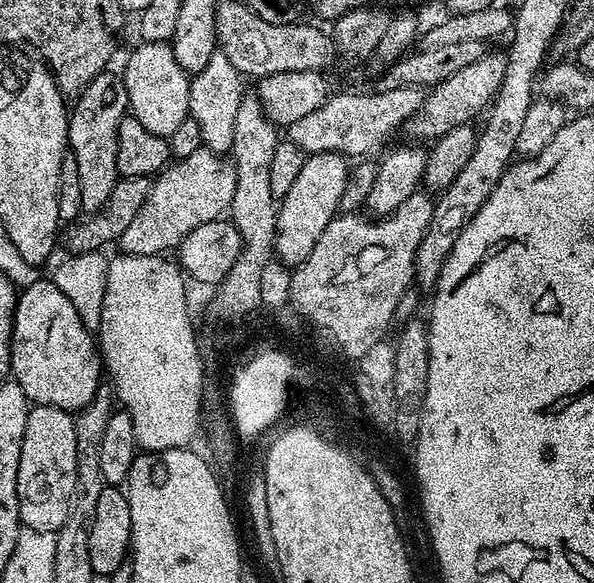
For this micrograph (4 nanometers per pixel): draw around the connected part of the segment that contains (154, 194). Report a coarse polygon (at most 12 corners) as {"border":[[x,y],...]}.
{"border":[[201,146],[151,181],[125,256],[179,249],[231,209],[235,167]]}

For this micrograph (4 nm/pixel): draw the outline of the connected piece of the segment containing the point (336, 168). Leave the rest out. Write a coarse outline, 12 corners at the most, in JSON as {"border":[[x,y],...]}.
{"border":[[311,154],[276,214],[275,259],[298,266],[337,215],[349,177]]}

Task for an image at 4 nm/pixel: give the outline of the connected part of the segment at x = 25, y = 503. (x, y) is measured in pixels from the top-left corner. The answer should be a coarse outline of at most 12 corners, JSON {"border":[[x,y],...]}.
{"border":[[28,413],[16,479],[20,522],[55,534],[76,477],[75,419]]}

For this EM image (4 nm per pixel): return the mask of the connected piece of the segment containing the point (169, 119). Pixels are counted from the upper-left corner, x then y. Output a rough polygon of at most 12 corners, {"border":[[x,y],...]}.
{"border":[[137,43],[122,79],[131,115],[172,136],[189,73],[171,43]]}

